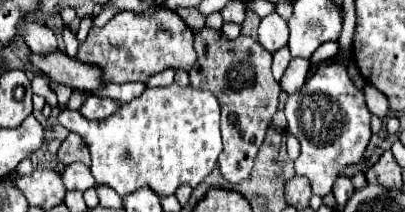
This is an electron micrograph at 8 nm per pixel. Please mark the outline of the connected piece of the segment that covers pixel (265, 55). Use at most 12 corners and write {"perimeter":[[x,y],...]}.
{"perimeter":[[196,33],[190,87],[222,109],[218,169],[250,175],[278,111],[272,55],[246,35]]}

